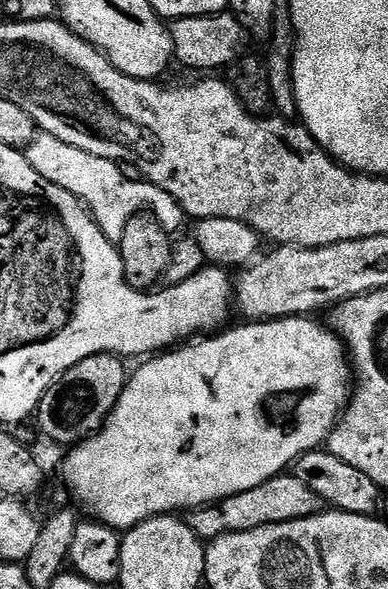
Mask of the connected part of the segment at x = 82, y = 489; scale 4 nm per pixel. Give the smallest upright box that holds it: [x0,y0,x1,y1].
[63,316,349,531]

